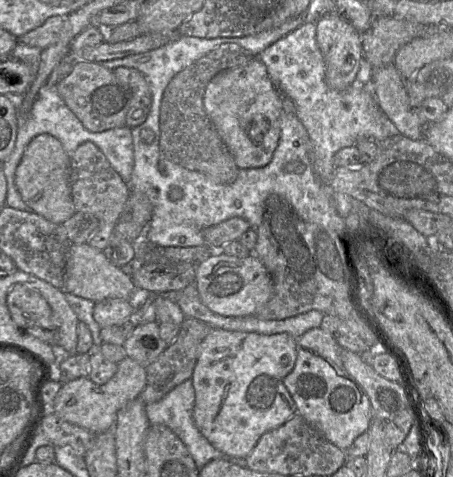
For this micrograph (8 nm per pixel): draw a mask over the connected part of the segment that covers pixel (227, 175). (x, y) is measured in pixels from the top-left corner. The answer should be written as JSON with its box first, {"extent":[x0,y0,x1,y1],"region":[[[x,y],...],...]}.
{"extent":[160,43,255,184],"region":[[[236,43],[222,44],[177,75],[166,87],[160,107],[160,151],[182,167],[200,172],[218,184],[232,184],[239,168],[206,114],[203,98],[210,81],[220,72],[245,65],[255,56]]]}

